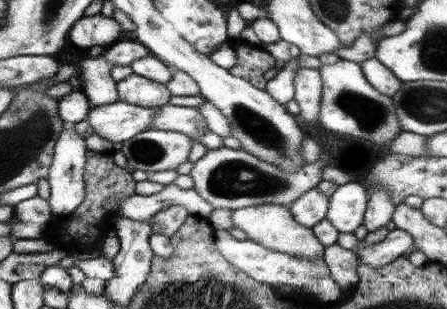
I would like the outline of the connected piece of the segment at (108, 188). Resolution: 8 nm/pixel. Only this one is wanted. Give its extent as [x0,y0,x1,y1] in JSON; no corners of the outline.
[44,151,136,253]

